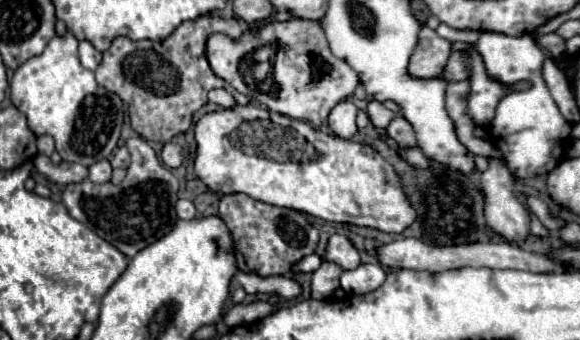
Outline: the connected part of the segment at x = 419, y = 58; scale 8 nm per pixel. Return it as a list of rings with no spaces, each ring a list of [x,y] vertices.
[[[427,25],[419,33],[419,43],[409,61],[409,75],[431,79],[439,77],[451,55],[451,41],[439,37]]]

